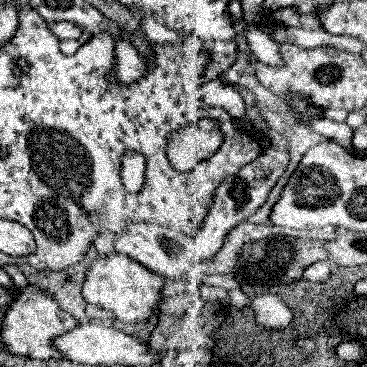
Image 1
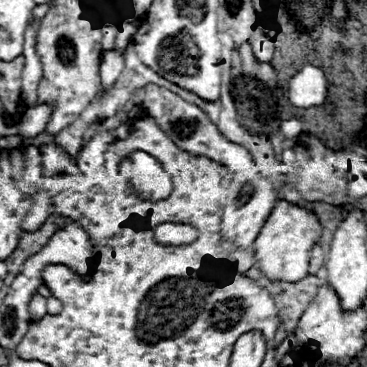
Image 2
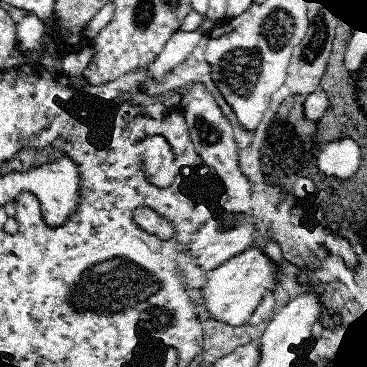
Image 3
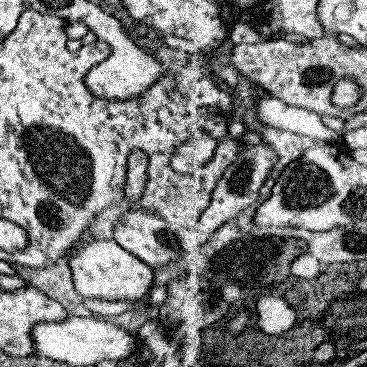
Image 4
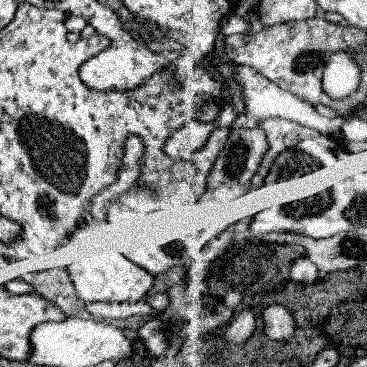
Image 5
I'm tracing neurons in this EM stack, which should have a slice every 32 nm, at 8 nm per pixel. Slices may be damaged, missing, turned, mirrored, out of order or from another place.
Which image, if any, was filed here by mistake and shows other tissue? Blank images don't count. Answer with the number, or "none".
none

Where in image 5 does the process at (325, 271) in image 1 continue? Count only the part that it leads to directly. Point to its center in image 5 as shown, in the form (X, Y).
(303, 270)

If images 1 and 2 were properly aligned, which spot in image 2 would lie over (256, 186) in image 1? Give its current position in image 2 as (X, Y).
(181, 111)

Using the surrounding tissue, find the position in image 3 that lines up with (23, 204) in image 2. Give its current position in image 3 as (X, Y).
(33, 124)

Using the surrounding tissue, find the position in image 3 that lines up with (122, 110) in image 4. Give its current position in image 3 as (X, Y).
(91, 208)

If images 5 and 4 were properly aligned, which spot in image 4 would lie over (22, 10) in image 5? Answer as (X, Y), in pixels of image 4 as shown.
(24, 16)

